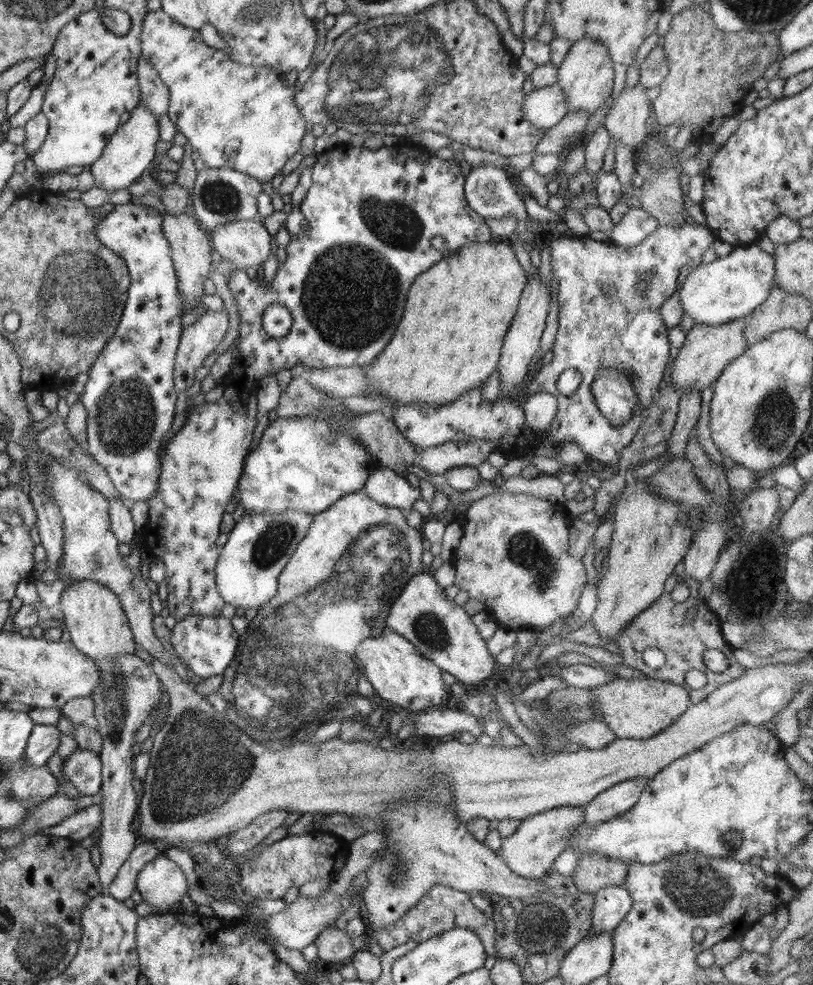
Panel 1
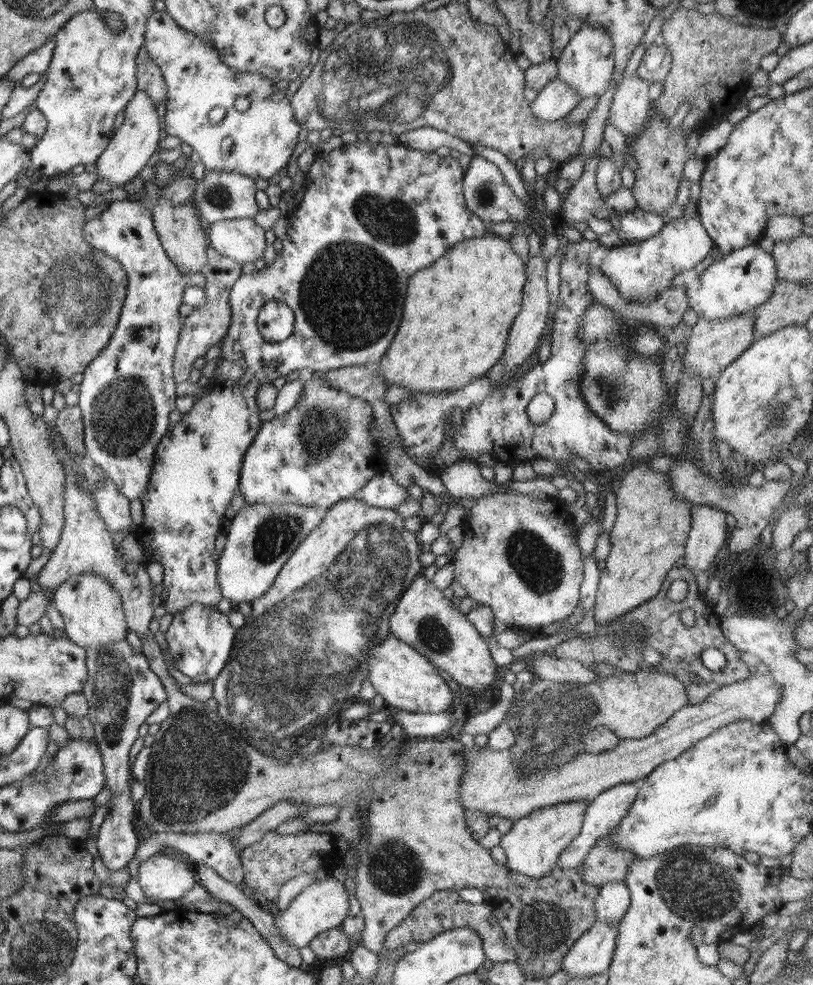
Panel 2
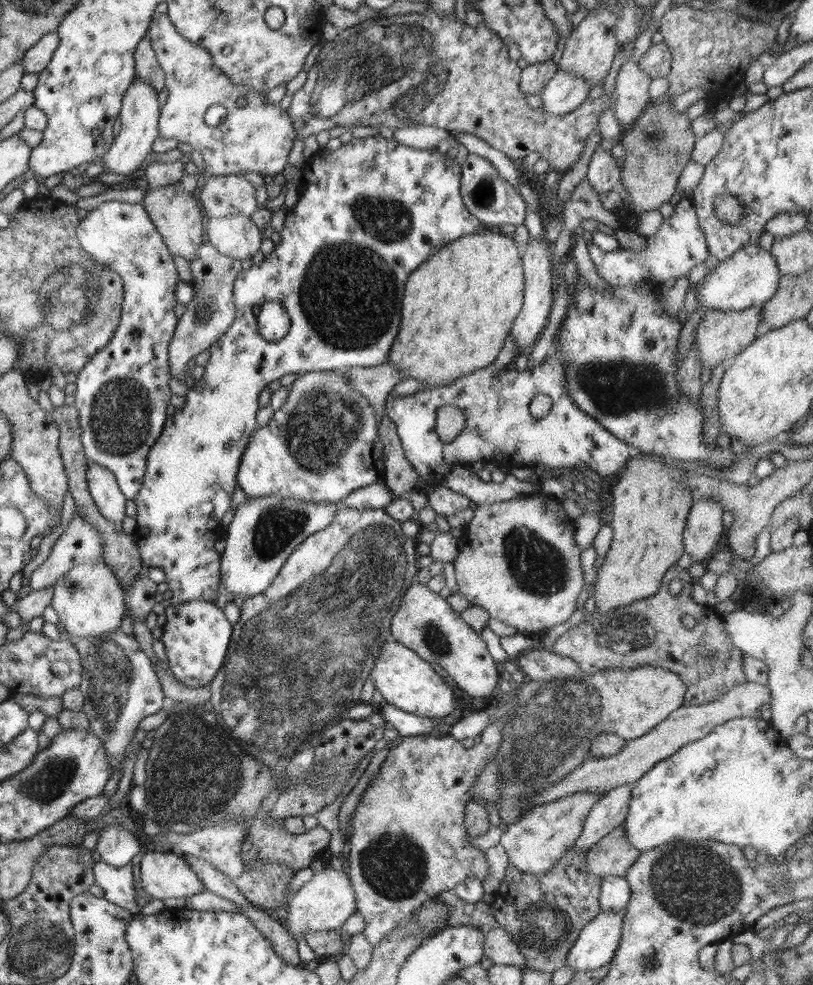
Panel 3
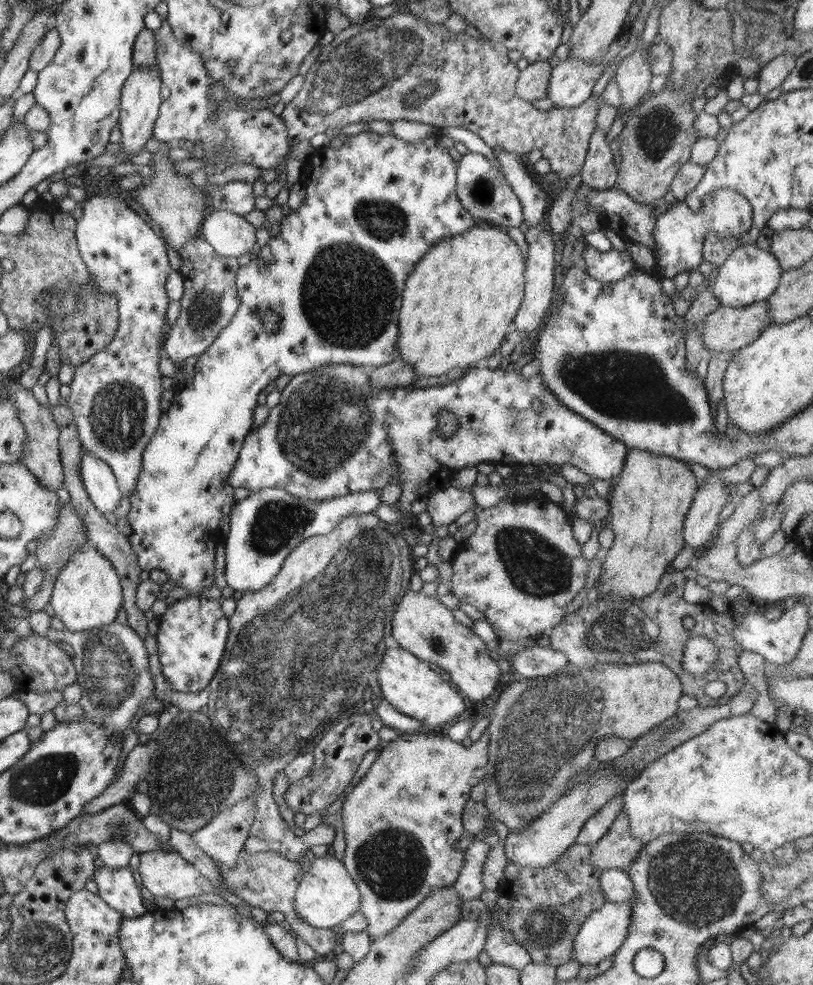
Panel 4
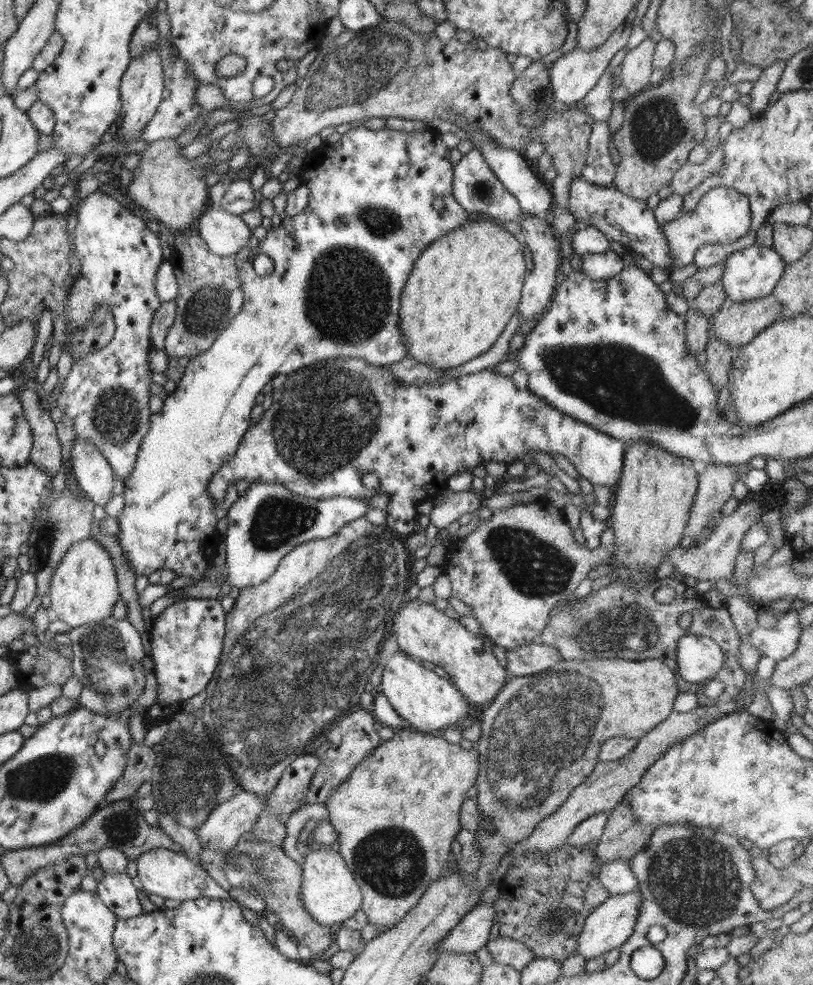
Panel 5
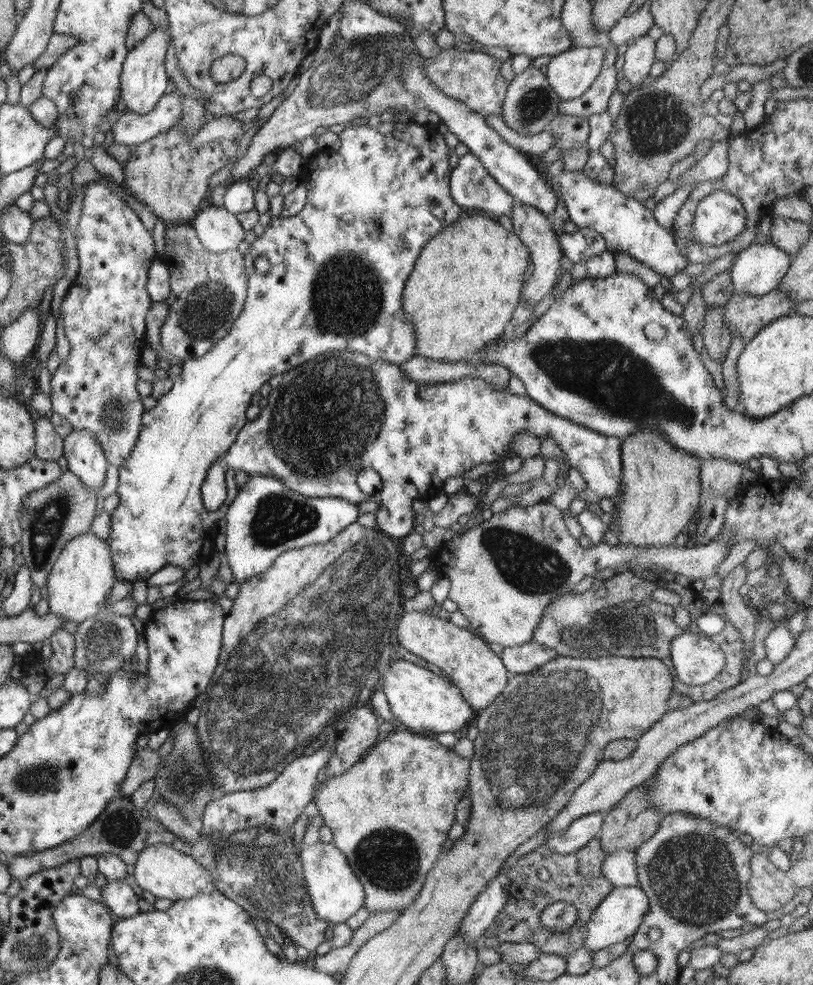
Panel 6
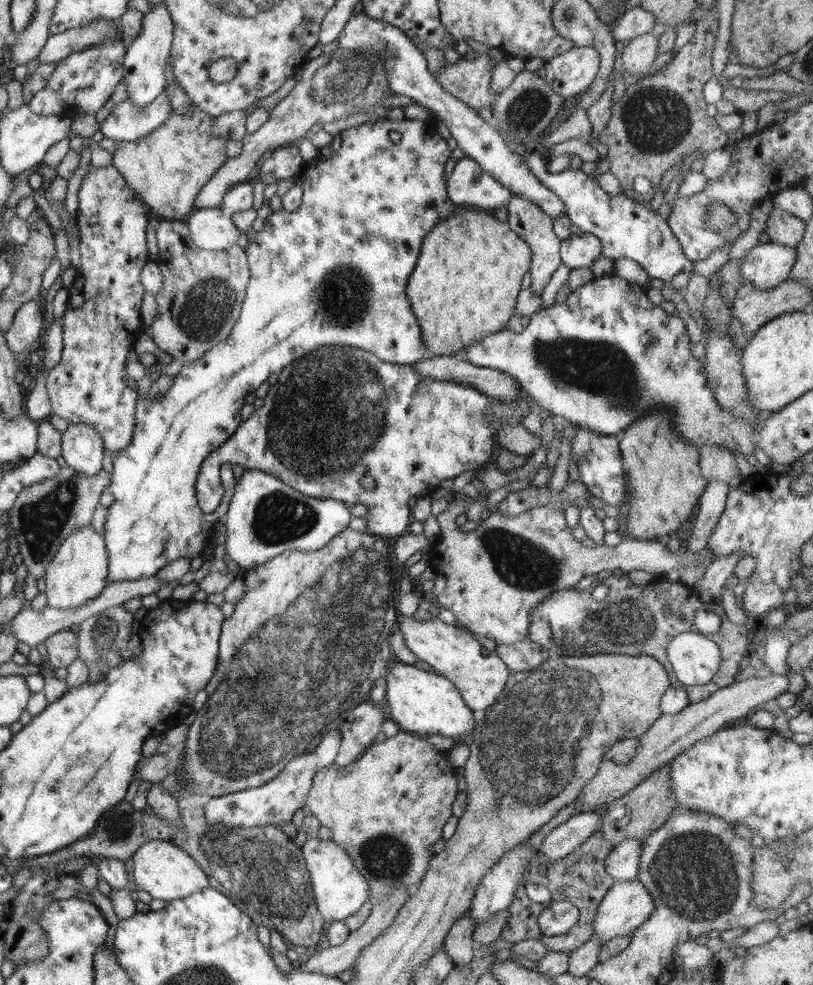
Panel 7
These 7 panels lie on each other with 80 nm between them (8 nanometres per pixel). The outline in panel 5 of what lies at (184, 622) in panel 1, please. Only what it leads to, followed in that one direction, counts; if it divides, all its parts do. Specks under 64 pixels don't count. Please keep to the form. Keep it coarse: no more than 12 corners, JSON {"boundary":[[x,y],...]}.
{"boundary":[[177,597],[149,631],[157,700],[182,713],[220,664],[218,599]]}

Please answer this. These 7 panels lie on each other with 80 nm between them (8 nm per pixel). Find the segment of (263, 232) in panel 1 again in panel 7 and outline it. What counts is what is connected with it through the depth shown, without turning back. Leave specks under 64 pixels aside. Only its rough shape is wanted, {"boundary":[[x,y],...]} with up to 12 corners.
{"boundary":[[222,207],[193,210],[184,220],[196,246],[221,251],[240,231]]}

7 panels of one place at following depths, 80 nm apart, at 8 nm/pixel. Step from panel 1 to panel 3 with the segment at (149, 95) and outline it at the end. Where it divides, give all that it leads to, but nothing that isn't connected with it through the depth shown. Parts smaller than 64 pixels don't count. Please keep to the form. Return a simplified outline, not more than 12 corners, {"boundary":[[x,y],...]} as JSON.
{"boundary":[[148,38],[140,40],[134,61],[137,78],[160,94],[166,86]]}

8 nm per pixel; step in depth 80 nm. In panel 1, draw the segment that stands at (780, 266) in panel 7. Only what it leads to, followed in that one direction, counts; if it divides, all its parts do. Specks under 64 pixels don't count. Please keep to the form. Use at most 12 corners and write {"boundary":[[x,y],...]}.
{"boundary":[[758,244],[679,284],[684,314],[719,325],[749,317],[774,284]]}

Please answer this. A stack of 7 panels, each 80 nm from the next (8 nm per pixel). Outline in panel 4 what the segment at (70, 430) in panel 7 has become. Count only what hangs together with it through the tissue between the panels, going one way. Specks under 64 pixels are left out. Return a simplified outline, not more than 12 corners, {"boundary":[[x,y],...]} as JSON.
{"boundary":[[83,449],[79,474],[95,508],[114,514],[122,493],[111,467]]}

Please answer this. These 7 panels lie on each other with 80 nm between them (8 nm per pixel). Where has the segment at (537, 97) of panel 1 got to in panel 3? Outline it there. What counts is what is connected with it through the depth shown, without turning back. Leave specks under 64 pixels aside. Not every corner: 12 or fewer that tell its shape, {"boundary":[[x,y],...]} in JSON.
{"boundary":[[558,69],[540,94],[547,115],[576,111],[590,91],[584,78]]}

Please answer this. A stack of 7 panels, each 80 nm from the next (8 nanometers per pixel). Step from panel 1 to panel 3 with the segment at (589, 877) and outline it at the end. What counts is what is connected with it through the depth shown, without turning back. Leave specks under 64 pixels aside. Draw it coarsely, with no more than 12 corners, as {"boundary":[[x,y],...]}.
{"boundary":[[622,824],[587,852],[590,874],[625,877],[639,853]]}

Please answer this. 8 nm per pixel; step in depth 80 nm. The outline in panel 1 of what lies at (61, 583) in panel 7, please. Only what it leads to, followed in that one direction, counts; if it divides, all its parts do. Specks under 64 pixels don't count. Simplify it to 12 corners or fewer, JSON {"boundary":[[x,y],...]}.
{"boundary":[[72,582],[57,606],[84,656],[136,656],[119,598]]}

